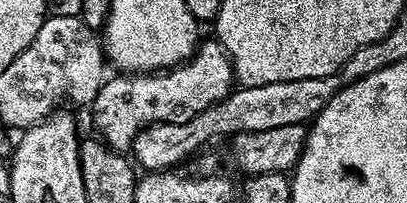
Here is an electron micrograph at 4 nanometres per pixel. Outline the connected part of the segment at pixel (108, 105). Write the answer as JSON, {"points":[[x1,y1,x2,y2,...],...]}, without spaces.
{"points":[[202,42,193,52,193,56,184,63,162,70,160,73,121,73,115,75,113,79,104,80,91,104,93,127,98,131,94,132,111,150,125,153,132,148,136,135,145,127,153,123,165,123,171,117,174,120,193,119,205,107,215,106,221,99,225,99,235,87,233,61,220,42,212,42]]}

